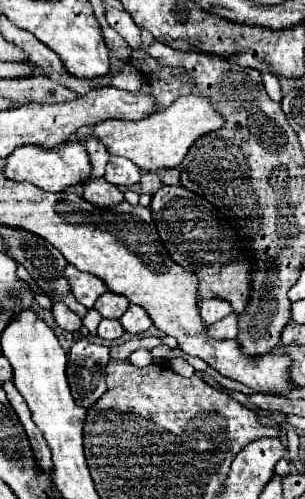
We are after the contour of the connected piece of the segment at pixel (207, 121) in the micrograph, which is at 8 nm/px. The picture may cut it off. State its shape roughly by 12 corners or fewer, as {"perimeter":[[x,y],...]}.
{"perimeter":[[184,95],[140,121],[102,121],[70,141],[102,137],[144,171],[178,167],[220,129],[206,97]]}

